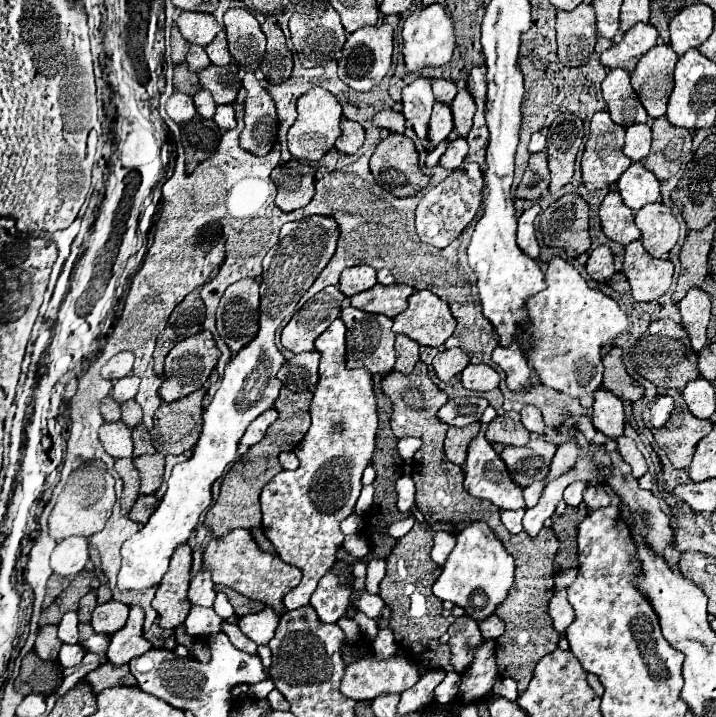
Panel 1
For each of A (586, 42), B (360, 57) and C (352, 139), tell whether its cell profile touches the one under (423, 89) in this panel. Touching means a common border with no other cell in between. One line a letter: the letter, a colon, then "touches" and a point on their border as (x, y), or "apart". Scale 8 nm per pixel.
A: apart
B: apart
C: apart

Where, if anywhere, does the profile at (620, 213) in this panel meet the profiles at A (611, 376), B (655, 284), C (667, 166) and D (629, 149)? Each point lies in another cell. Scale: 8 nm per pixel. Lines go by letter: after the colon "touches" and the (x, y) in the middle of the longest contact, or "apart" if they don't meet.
A: apart
B: touches (633, 241)
C: apart
D: apart

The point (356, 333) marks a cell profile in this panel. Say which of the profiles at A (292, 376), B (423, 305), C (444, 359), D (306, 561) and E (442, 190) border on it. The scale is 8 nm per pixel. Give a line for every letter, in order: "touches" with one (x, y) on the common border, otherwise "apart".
A: apart
B: touches (392, 327)
C: apart
D: touches (345, 351)
E: apart

